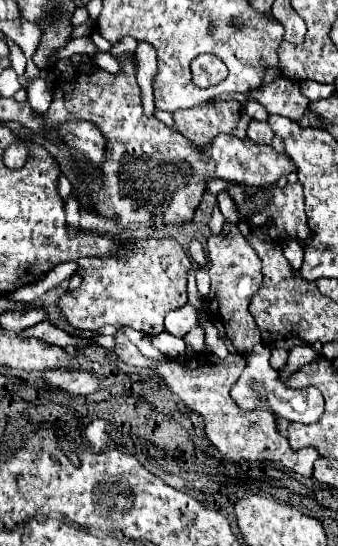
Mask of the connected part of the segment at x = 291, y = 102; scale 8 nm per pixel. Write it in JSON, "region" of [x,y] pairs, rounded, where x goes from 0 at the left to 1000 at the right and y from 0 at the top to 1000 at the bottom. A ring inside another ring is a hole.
{"region":[[[828,141],[793,156],[763,159],[757,167],[734,170],[686,170],[686,174],[651,174],[627,185],[675,185],[698,181],[710,189],[728,189],[734,181],[757,181],[787,196],[793,207],[817,207],[834,214],[852,214],[864,222],[893,218],[893,211],[911,203],[911,181],[888,170],[888,156],[876,148],[858,148],[846,141]]]}

